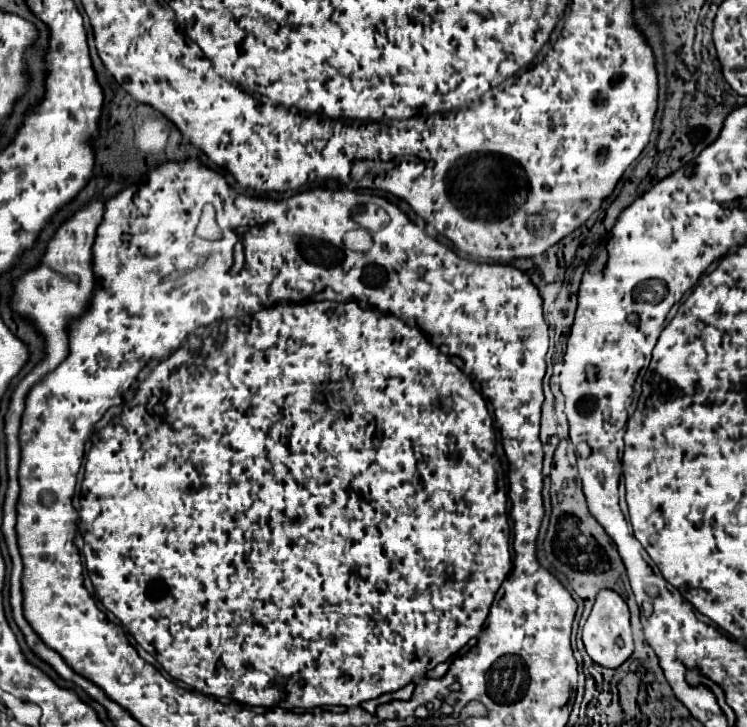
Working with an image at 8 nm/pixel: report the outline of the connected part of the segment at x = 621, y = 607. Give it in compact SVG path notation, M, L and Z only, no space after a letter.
M600 591L594 603L594 609L582 629L582 641L586 647L586 653L594 663L600 667L616 669L620 667L632 653L634 653L634 643L632 643L632 629L630 629L630 613L622 597L618 597L614 591Z

